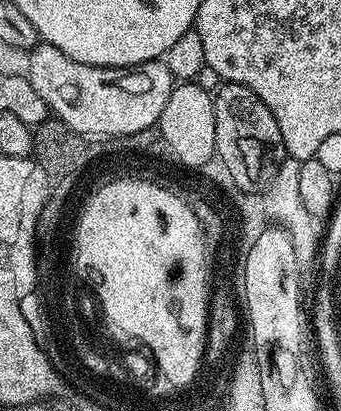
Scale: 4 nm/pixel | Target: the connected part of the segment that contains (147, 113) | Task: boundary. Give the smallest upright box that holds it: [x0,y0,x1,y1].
[26,41,174,137]

